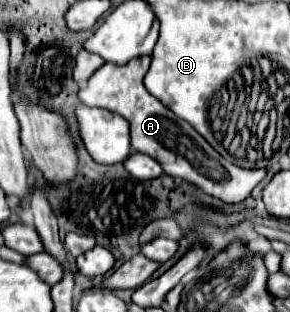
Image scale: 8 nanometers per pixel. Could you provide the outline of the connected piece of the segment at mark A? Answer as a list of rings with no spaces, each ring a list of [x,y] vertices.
[[[148,55],[134,57],[132,61],[120,67],[114,63],[104,63],[100,69],[94,71],[94,75],[86,81],[86,85],[82,85],[82,89],[78,91],[78,99],[88,107],[102,107],[112,113],[120,113],[130,123],[132,149],[154,157],[162,165],[164,173],[172,177],[182,177],[200,187],[204,193],[210,193],[226,203],[244,201],[252,193],[252,189],[264,179],[268,167],[244,169],[226,161],[184,119],[178,119],[168,107],[164,107],[156,97],[152,97],[146,91],[146,87],[142,85],[142,77],[146,75],[148,67],[150,67]]]

